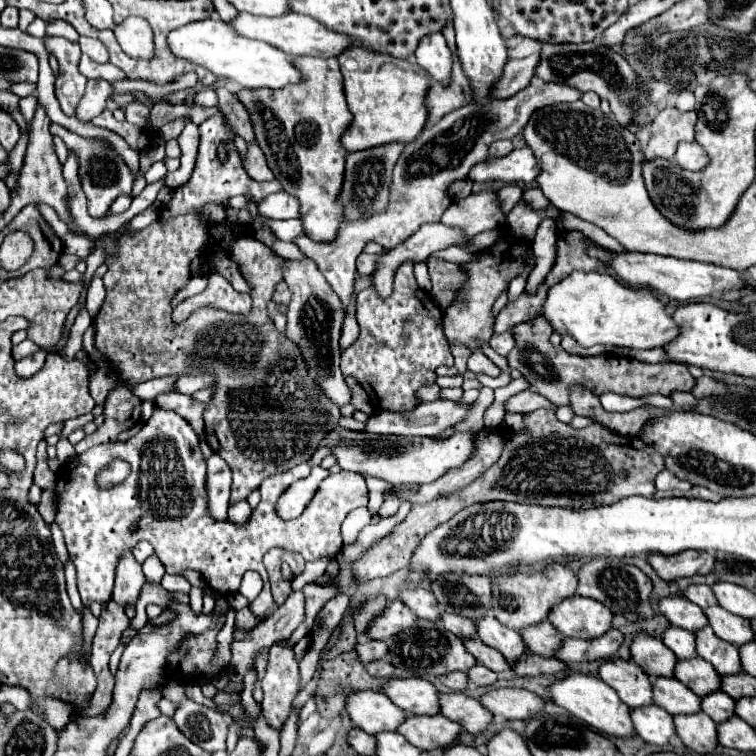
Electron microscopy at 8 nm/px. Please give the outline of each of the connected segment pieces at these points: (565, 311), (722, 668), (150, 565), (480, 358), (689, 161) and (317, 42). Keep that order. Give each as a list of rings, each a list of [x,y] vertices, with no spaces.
[[[573,271],[569,277],[561,279],[557,285],[549,287],[547,299],[543,303],[543,313],[553,331],[559,335],[571,335],[579,345],[593,347],[593,345],[615,345],[615,347],[629,347],[629,349],[651,349],[661,347],[665,341],[671,341],[679,335],[679,329],[671,315],[665,311],[665,305],[647,289],[629,289],[613,279],[609,273],[585,273]]]
[[[705,627],[695,633],[697,637],[697,653],[705,661],[709,661],[719,675],[737,675],[741,673],[741,657],[735,645],[721,641],[713,629]]]
[[[155,555],[143,563],[143,575],[145,575],[147,583],[151,583],[151,585],[157,585],[161,581],[161,577],[165,575],[165,569]]]
[[[473,351],[471,353],[471,357],[469,357],[469,361],[467,361],[467,367],[469,367],[469,371],[473,371],[475,375],[479,375],[479,373],[485,373],[485,375],[489,375],[489,377],[497,377],[501,371],[497,369],[497,365],[493,365],[481,351]]]
[[[681,143],[677,145],[677,153],[675,153],[675,161],[689,171],[701,171],[707,165],[707,155],[703,151],[703,147],[699,143]]]
[[[239,13],[235,19],[229,21],[229,27],[241,37],[249,39],[259,39],[265,41],[277,49],[283,49],[289,55],[317,55],[317,57],[337,57],[343,49],[353,45],[353,39],[347,35],[329,31],[325,25],[315,21],[313,17],[307,15],[297,15],[297,13],[287,13],[281,17],[259,17],[259,15],[249,15],[249,13]]]

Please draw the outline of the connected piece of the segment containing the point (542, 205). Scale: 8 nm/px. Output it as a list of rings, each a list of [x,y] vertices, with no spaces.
[[[535,187],[535,189],[527,189],[527,191],[523,191],[521,201],[533,205],[533,209],[537,209],[537,211],[545,211],[547,205],[549,205],[547,197],[545,197],[545,195],[541,193],[541,189],[537,189],[537,187]]]

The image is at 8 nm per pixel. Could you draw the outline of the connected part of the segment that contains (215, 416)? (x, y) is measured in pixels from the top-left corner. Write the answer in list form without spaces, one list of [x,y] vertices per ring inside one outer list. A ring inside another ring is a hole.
[[[185,215],[185,217],[171,217],[165,225],[159,221],[153,221],[149,227],[131,231],[129,225],[123,227],[123,233],[119,235],[105,235],[97,238],[105,248],[108,271],[105,273],[105,301],[101,305],[101,311],[97,313],[93,325],[95,325],[95,347],[107,357],[109,367],[119,377],[119,383],[104,402],[103,425],[97,427],[95,433],[87,435],[83,441],[75,445],[77,453],[83,453],[91,449],[93,445],[109,445],[117,441],[117,435],[121,431],[131,429],[141,419],[141,399],[133,395],[131,387],[139,381],[147,381],[153,377],[167,377],[167,375],[203,375],[205,365],[215,365],[217,373],[217,391],[211,399],[207,411],[205,411],[205,435],[211,449],[221,455],[231,471],[233,471],[233,487],[231,487],[231,505],[233,501],[243,501],[249,497],[251,491],[255,491],[263,479],[269,475],[287,471],[303,461],[309,461],[313,451],[319,447],[323,435],[331,431],[339,421],[339,407],[333,405],[321,389],[311,383],[307,377],[307,367],[301,359],[299,349],[283,335],[279,335],[273,327],[273,323],[267,317],[267,303],[273,297],[273,283],[279,283],[283,279],[283,265],[285,259],[277,257],[267,249],[263,243],[255,239],[239,239],[239,269],[243,277],[251,283],[253,291],[253,309],[247,317],[231,315],[221,309],[201,307],[197,309],[189,321],[183,321],[181,325],[175,325],[171,321],[171,297],[187,283],[191,277],[189,263],[193,257],[201,255],[201,251],[207,245],[207,225],[205,219],[199,215]],[[241,251],[263,251],[263,263],[257,257],[257,267],[253,269],[251,255],[243,255]]]

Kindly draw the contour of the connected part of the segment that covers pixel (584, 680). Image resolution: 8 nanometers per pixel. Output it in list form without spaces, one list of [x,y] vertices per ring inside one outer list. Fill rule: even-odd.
[[[571,673],[569,677],[557,681],[553,687],[551,687],[551,695],[553,695],[553,701],[567,709],[569,713],[573,713],[575,717],[579,717],[581,721],[585,721],[587,725],[595,727],[597,731],[603,731],[607,735],[613,735],[613,737],[633,737],[635,735],[635,729],[633,729],[633,723],[629,719],[629,707],[621,701],[621,697],[617,697],[617,693],[613,693],[613,689],[609,689],[599,677],[593,677],[593,675],[581,675],[581,673]]]

